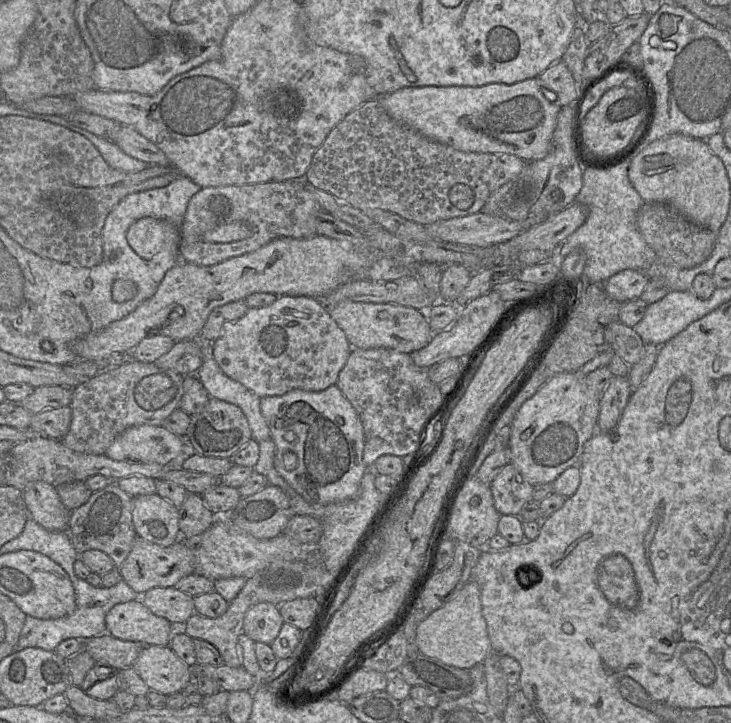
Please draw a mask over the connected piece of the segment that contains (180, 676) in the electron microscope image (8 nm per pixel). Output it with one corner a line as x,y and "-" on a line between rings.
169,646
144,647
133,667
150,689
166,696
181,692
192,681
192,668

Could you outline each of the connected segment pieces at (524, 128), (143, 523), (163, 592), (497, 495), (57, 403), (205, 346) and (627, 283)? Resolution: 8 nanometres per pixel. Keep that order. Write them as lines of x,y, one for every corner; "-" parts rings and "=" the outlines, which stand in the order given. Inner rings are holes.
538,77
514,84
406,87
379,102
393,119
434,141
463,152
512,154
525,161
549,154
561,109
545,97
=
157,493
133,498
132,520
137,535
161,547
179,540
179,508
=
155,587
141,596
144,605
169,622
186,622
194,613
194,597
175,587
=
512,463
505,465
489,486
493,496
494,506
501,515
518,516
522,508
532,501
534,486
523,479
521,473
=
58,385
36,387
20,404
33,415
47,409
69,406
73,388
=
202,342
202,365
195,375
211,398
234,404
243,411
254,440
260,443
270,439
271,431
261,412
261,398
223,373
214,359
212,343
=
626,269
610,277
605,283
606,293
613,299
625,303
638,299
650,279
644,273

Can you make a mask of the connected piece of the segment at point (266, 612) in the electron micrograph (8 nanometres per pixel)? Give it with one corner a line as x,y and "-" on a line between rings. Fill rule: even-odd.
261,602
248,609
244,616
243,633
255,643
271,644
278,636
283,618
277,605

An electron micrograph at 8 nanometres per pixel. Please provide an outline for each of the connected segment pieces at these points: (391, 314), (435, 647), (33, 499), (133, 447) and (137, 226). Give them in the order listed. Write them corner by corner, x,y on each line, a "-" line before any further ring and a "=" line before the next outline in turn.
344,300
327,308
345,333
352,349
390,349
412,354
425,348
433,339
426,311
392,303
367,303
=
469,580
452,599
417,626
415,647
426,656
461,669
470,669
484,661
491,642
482,614
480,590
474,580
=
34,481
27,483
22,491
28,510
28,518
33,518
50,531
68,531
71,511
60,500
56,487
43,481
=
162,426
127,428
109,446
105,455
113,460
137,460
160,465
181,463
196,454
190,440
=
141,218
129,227
126,239
129,246
144,260
151,260
162,251
180,254
180,226
166,220

